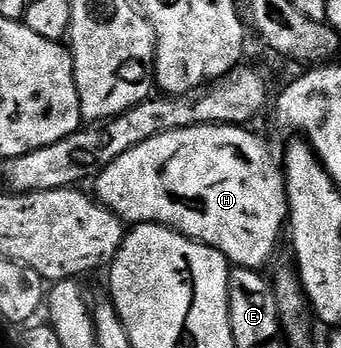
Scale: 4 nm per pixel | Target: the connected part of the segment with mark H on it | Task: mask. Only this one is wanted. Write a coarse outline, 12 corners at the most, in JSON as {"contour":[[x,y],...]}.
{"contour":[[239,125],[146,139],[96,174],[125,223],[263,270],[281,166]]}

